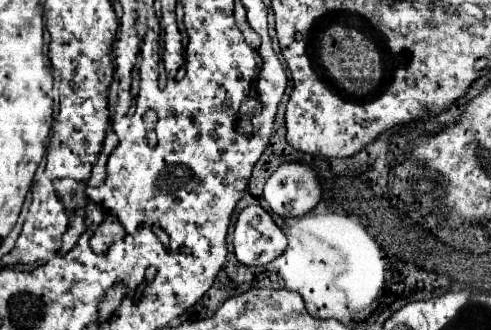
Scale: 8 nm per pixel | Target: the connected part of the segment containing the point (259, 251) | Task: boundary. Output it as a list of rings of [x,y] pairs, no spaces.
[[[248,205],[236,221],[234,251],[244,265],[266,265],[286,249],[286,235],[260,205]]]

